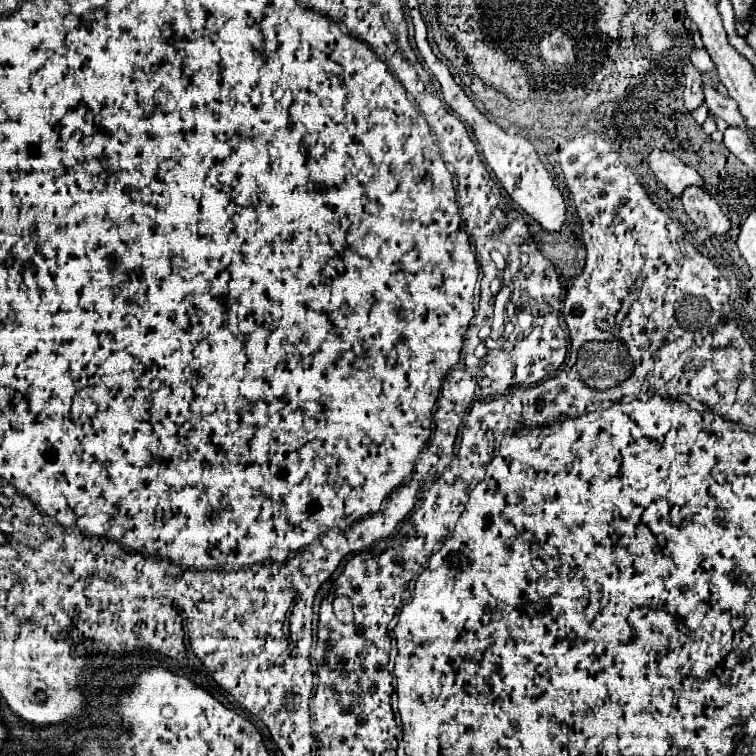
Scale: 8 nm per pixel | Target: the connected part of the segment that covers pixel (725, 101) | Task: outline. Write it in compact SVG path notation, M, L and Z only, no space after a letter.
M703 84L703 94L705 94L705 106L709 108L711 114L723 118L729 126L745 128L745 120L741 118L737 102L733 102L733 98L719 94L711 84Z

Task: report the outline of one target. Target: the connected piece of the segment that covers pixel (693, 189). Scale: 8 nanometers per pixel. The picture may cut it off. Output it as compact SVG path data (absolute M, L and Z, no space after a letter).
M689 186L681 194L681 202L695 226L705 228L709 234L727 234L731 222L719 208L719 204L699 186Z

